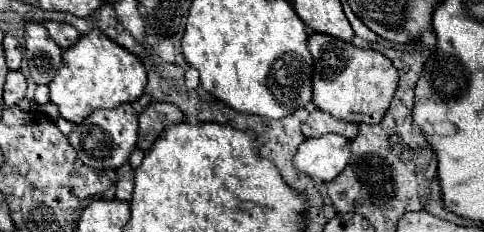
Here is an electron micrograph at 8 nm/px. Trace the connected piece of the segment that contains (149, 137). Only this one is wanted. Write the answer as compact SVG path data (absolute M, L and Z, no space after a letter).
M151 102L143 114L139 114L139 142L137 148L143 152L151 150L155 140L173 124L183 122L183 112L167 102Z

